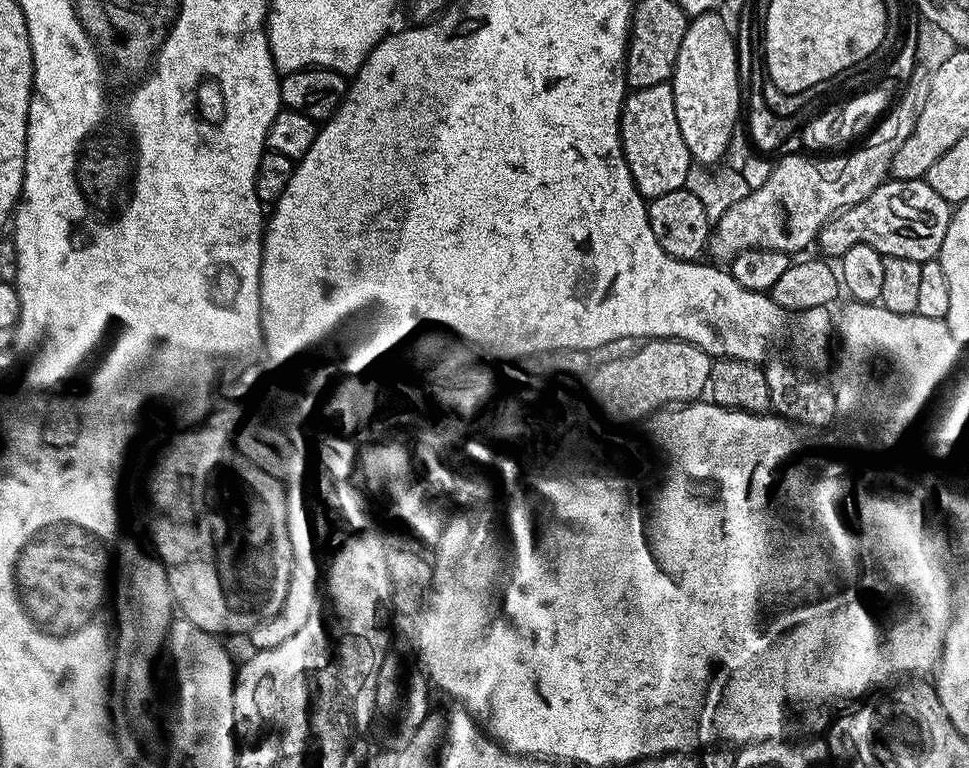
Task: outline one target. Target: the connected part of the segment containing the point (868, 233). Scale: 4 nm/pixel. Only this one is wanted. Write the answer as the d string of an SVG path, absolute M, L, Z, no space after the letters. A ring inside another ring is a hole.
M889 178L878 186L878 190L874 190L874 194L870 194L870 198L844 209L831 220L827 220L818 237L818 248L821 248L825 252L821 253L828 258L839 258L846 254L846 250L850 250L850 246L865 244L878 250L883 257L910 258L921 262L934 260L939 257L942 238L946 238L946 226L950 226L952 209L953 205L944 200L942 194L930 190L927 179L898 180Z

